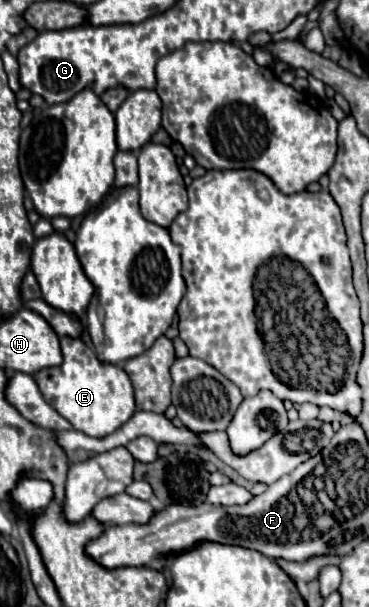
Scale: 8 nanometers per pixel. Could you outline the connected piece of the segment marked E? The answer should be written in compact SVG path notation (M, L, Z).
M62 337L64 361L58 367L42 369L34 375L46 401L66 417L76 431L82 431L94 439L104 439L120 429L136 411L134 389L120 365L98 361L96 353L80 339Z

